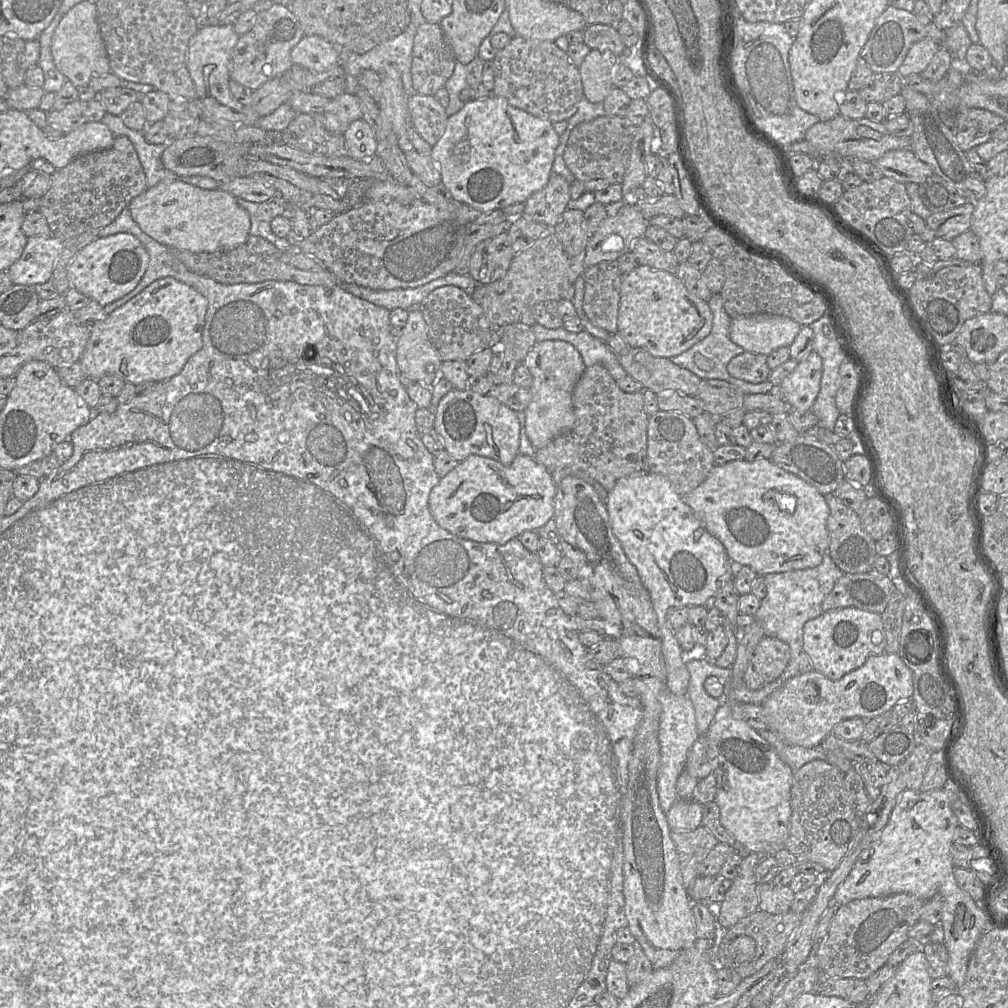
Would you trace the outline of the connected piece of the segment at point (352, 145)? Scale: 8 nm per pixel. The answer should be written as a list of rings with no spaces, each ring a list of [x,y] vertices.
[[[362,119],[353,121],[342,135],[349,157],[360,160],[376,154],[374,132]]]

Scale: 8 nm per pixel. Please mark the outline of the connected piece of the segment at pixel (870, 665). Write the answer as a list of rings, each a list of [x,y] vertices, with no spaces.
[[[898,654],[872,655],[859,668],[839,680],[830,680],[812,670],[799,673],[773,692],[761,705],[768,721],[768,730],[789,744],[817,748],[842,720],[870,720],[890,710],[913,694],[912,672]]]

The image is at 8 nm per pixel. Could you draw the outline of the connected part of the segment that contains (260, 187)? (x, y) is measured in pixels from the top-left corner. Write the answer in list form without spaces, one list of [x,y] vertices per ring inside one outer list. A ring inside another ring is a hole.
[[[238,177],[219,183],[218,188],[229,192],[234,197],[256,203],[267,202],[278,195],[273,186],[252,177]]]

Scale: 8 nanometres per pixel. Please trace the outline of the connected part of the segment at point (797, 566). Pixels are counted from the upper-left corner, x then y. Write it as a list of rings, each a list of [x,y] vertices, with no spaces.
[[[758,459],[753,462],[735,460],[723,465],[715,465],[706,479],[693,491],[684,495],[683,500],[692,508],[705,529],[723,544],[730,561],[735,564],[735,570],[737,566],[749,566],[757,573],[757,575],[765,576],[770,573],[814,568],[822,562],[824,555],[828,553],[829,533],[827,529],[827,519],[829,516],[829,507],[824,495],[802,478],[791,472],[785,471],[770,459]]]

